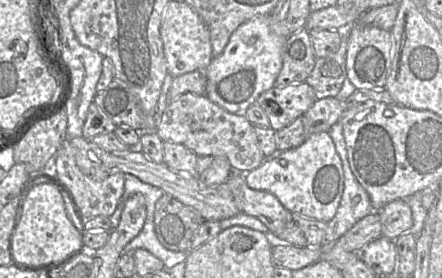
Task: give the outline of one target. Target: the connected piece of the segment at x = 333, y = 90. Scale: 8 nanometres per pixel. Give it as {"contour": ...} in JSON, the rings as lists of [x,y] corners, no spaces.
{"contour":[[[342,41],[338,51],[326,57],[316,58],[314,68],[306,83],[314,92],[316,99],[337,97],[343,83],[348,80],[346,71],[346,45]]]}

